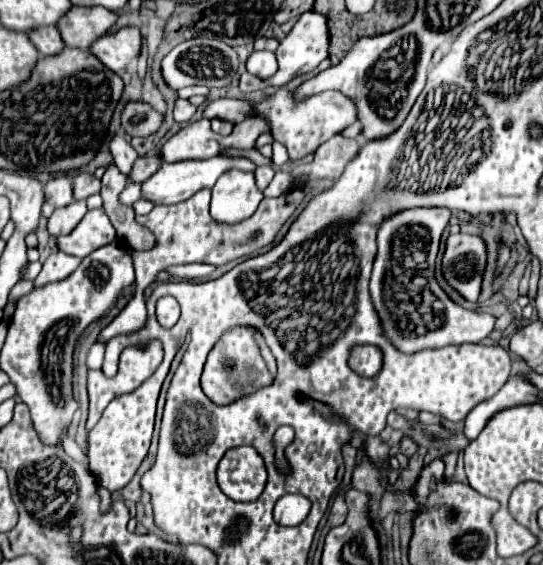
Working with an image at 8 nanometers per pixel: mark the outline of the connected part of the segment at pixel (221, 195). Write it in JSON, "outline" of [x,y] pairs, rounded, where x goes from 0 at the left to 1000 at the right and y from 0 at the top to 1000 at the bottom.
{"outline":[[[446,301],[416,304],[416,312],[405,312],[390,333],[387,379],[398,393],[446,393],[471,375],[483,350],[486,347],[471,333],[468,308]]]}

